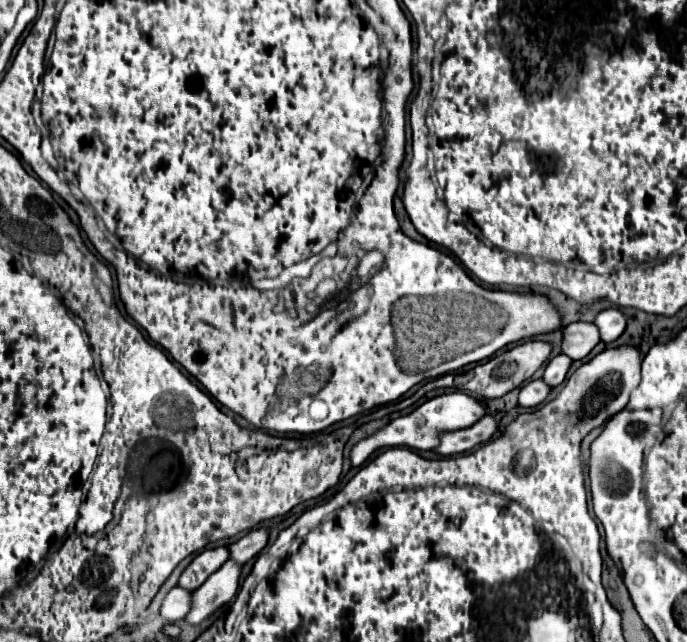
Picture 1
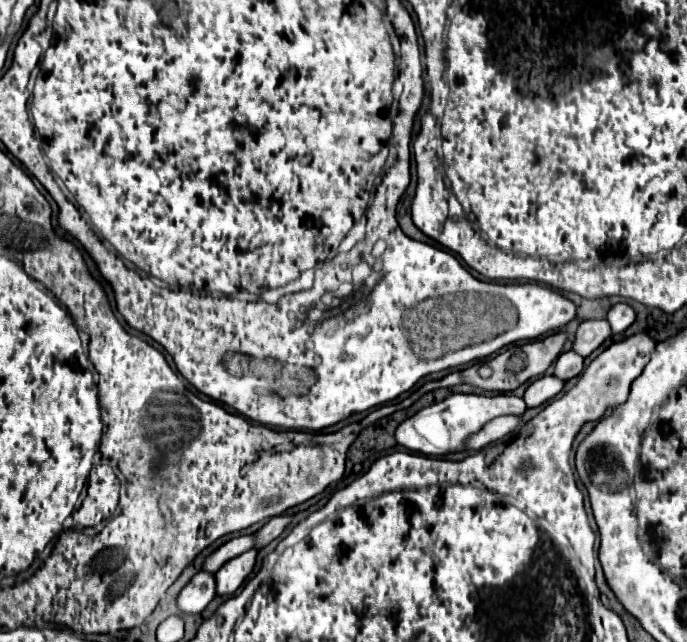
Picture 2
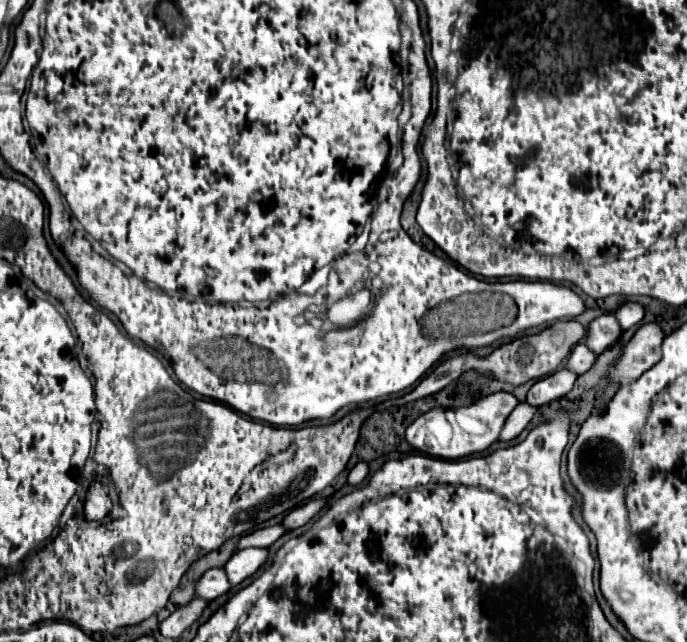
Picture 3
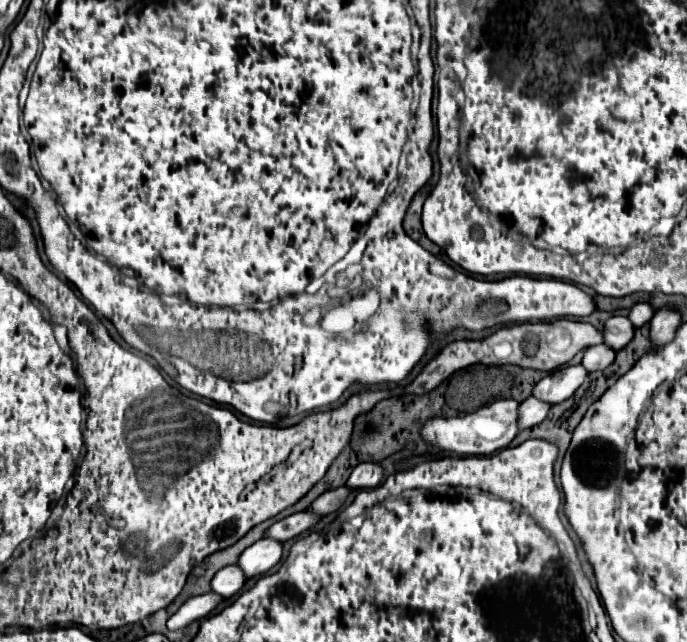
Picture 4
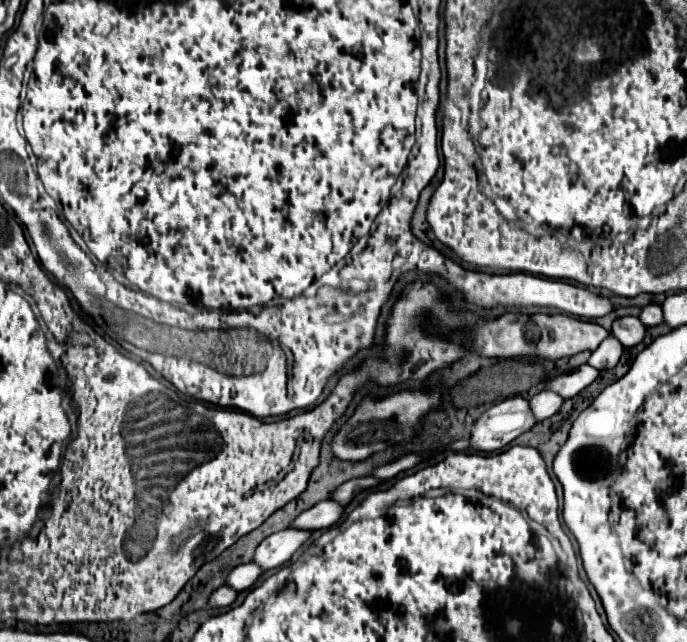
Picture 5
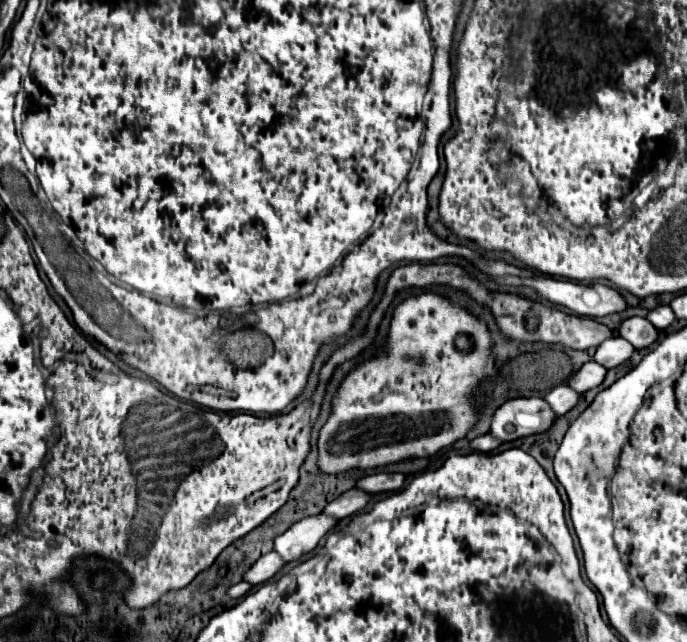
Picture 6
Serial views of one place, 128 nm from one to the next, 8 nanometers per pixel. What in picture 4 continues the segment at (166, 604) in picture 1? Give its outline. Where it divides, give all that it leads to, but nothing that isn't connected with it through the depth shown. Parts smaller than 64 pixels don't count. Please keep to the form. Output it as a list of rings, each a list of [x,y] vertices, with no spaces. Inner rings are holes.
[[[226,566],[212,578],[212,590],[224,598],[230,598],[244,586],[244,582],[246,576],[244,572],[240,572],[238,566]]]

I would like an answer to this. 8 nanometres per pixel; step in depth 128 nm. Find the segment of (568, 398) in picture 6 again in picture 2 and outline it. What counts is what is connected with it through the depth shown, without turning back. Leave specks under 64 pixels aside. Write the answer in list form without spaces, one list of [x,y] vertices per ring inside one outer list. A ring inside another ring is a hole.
[[[500,416],[496,420],[492,420],[486,428],[482,428],[482,432],[474,434],[470,440],[468,440],[468,448],[474,448],[474,450],[482,450],[484,446],[512,434],[514,430],[518,428],[518,416]]]

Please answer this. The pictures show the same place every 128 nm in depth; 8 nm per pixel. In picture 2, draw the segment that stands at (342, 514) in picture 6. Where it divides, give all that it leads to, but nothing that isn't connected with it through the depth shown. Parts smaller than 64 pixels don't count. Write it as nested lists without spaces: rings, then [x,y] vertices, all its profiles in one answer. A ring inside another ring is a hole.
[[[240,536],[240,538],[232,538],[226,544],[222,544],[212,556],[208,556],[208,564],[204,564],[204,570],[208,572],[218,572],[222,564],[226,564],[228,560],[240,556],[242,552],[248,552],[256,546],[256,536]]]

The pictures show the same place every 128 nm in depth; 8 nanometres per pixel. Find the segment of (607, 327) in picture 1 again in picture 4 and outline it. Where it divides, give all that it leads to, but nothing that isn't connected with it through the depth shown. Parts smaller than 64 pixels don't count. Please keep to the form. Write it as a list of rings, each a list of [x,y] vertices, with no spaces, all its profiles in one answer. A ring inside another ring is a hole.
[[[644,302],[632,306],[632,310],[630,310],[630,314],[628,314],[628,318],[632,320],[632,324],[634,324],[636,328],[648,324],[648,322],[652,320],[652,316],[654,316],[654,308],[652,308],[650,304],[644,304]]]

